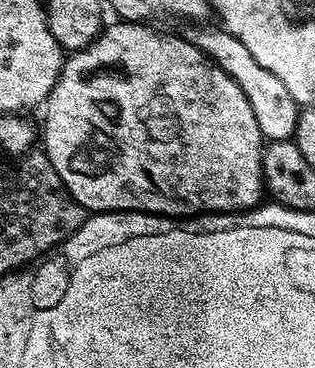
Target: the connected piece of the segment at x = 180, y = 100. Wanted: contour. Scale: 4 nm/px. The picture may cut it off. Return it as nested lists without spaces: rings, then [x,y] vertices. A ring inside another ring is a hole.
[[[114,22],[108,23],[100,32],[98,38],[85,47],[72,51],[70,55],[64,59],[63,69],[57,78],[57,82],[53,86],[53,90],[47,95],[45,101],[45,109],[47,108],[47,117],[43,120],[43,130],[41,126],[41,148],[47,153],[49,162],[53,162],[53,170],[57,170],[57,174],[61,174],[61,182],[65,182],[65,186],[69,190],[69,194],[73,194],[73,198],[88,213],[96,212],[152,212],[155,216],[169,216],[172,218],[188,218],[201,216],[204,213],[243,213],[253,208],[257,208],[264,203],[265,185],[263,182],[263,150],[265,141],[261,130],[257,126],[257,117],[253,115],[253,106],[249,106],[249,98],[245,98],[245,90],[241,90],[241,86],[237,86],[237,82],[233,82],[233,78],[229,74],[225,74],[225,70],[221,70],[217,65],[208,58],[197,46],[190,44],[182,35],[179,36],[162,36],[159,32],[154,32],[154,27],[148,26],[143,22]]]

